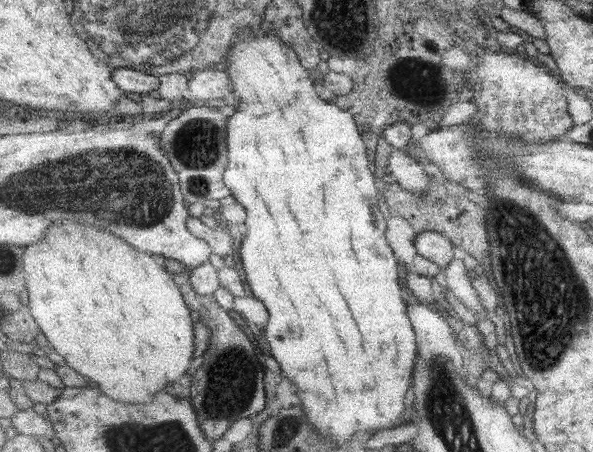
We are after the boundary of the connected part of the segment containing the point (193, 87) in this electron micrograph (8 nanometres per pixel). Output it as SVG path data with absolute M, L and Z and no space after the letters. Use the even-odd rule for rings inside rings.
M211 68L197 73L197 77L189 83L189 89L197 99L223 99L227 93L235 93L230 73Z

